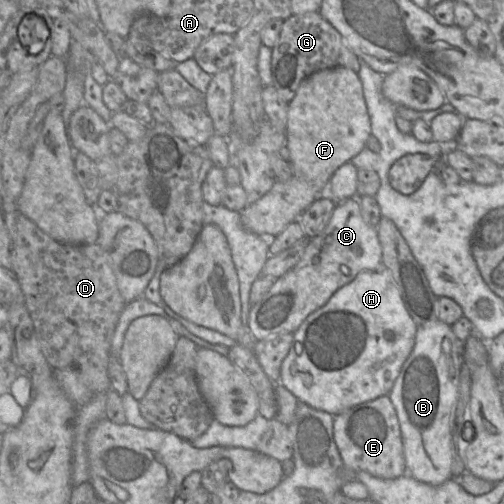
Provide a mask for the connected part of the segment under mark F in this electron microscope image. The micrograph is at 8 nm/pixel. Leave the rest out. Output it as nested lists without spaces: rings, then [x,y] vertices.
[[[337,66],[333,68],[323,69],[316,71],[309,76],[307,76],[305,79],[303,79],[296,91],[296,94],[294,98],[288,103],[288,110],[287,110],[287,123],[286,123],[286,147],[289,150],[290,153],[290,163],[293,167],[293,175],[292,177],[285,181],[276,181],[273,185],[273,187],[258,201],[248,204],[248,206],[242,210],[240,213],[241,216],[241,223],[244,226],[244,228],[252,233],[255,233],[259,236],[265,237],[265,238],[273,238],[277,236],[280,232],[283,231],[283,229],[290,224],[293,221],[296,221],[300,214],[308,208],[320,195],[327,195],[327,187],[329,184],[329,180],[331,176],[334,174],[334,172],[343,164],[351,161],[353,157],[355,157],[357,154],[361,152],[361,150],[366,146],[367,140],[369,139],[371,134],[371,122],[370,117],[367,111],[367,106],[364,100],[363,96],[363,88],[362,83],[359,79],[359,76],[357,73],[355,73],[353,70]]]

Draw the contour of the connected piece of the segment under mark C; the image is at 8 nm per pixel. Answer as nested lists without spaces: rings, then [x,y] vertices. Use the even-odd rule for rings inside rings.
[[[358,198],[337,203],[325,229],[309,239],[298,264],[276,278],[264,297],[251,306],[248,329],[253,339],[259,341],[294,333],[311,313],[324,306],[338,289],[353,281],[360,272],[381,267],[382,248],[377,229],[363,220]]]

